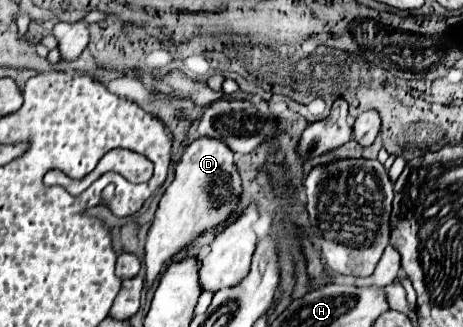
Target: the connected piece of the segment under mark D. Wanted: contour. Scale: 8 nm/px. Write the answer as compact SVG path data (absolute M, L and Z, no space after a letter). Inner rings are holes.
M200 137L186 147L176 165L176 177L160 199L154 223L146 237L146 285L152 285L168 259L172 259L186 243L196 239L204 229L216 227L228 219L238 205L240 189L242 183L234 165L234 153L224 141Z

